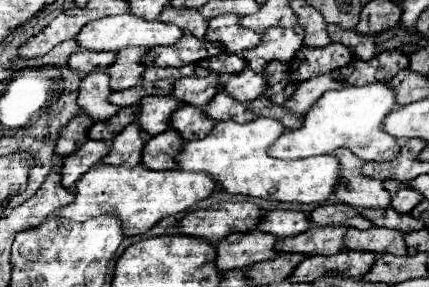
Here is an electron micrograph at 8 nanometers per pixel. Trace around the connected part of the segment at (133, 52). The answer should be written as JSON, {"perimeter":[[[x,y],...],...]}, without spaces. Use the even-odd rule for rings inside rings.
{"perimeter":[[[127,47],[117,51],[117,61],[111,65],[109,75],[111,75],[111,89],[121,91],[139,85],[145,73],[145,63],[143,57],[147,55],[149,49],[145,47]]]}

